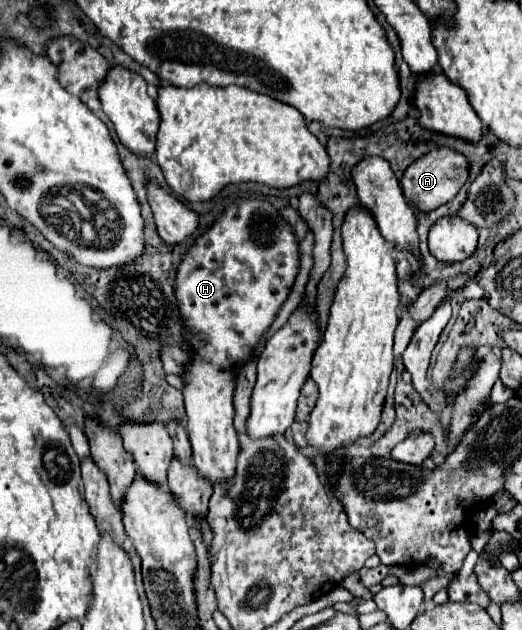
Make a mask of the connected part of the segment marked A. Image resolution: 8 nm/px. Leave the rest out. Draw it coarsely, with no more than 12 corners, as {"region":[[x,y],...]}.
{"region":[[453,149],[405,169],[405,199],[421,213],[451,201],[469,175]]}

